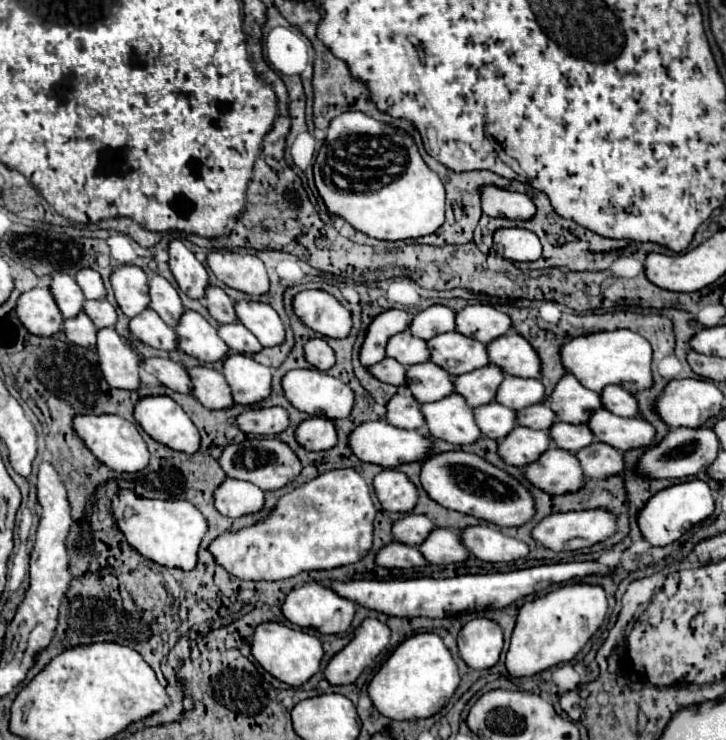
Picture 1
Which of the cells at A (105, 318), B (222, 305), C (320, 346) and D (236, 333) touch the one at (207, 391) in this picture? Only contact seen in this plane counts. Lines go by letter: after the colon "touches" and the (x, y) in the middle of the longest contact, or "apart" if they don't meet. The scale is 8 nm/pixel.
A: apart
B: apart
C: apart
D: apart

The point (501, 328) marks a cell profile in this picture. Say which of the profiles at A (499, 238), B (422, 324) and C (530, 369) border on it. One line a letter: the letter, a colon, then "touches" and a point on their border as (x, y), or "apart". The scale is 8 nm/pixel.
A: apart
B: touches (455, 322)
C: touches (499, 336)

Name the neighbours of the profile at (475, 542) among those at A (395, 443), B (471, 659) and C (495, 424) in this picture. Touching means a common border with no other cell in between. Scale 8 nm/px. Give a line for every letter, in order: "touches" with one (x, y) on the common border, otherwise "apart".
A: apart
B: apart
C: apart

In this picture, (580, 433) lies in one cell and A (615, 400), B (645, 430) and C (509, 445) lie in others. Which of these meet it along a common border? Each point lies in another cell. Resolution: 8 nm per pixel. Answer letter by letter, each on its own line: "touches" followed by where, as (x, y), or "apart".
A: apart
B: touches (592, 429)
C: touches (551, 437)

